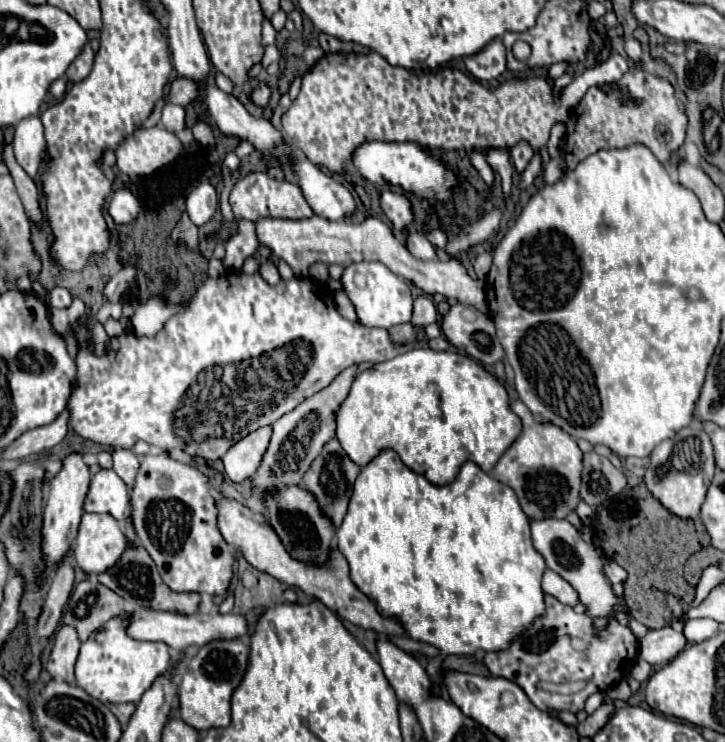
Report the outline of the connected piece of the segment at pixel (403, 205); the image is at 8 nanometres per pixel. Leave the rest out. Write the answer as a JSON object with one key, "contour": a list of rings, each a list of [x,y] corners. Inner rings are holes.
{"contour":[[[381,191],[379,197],[379,205],[385,213],[385,217],[391,221],[393,229],[405,229],[407,225],[413,223],[415,215],[413,215],[413,203],[409,201],[407,195],[403,193],[393,193],[393,191]]]}

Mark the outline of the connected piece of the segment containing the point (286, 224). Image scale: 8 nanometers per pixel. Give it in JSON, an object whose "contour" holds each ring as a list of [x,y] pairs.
{"contour":[[[263,217],[255,223],[255,233],[259,245],[271,249],[273,255],[287,261],[297,277],[307,277],[307,269],[311,263],[323,261],[327,265],[337,263],[341,267],[353,263],[353,261],[379,261],[387,265],[395,275],[401,275],[409,281],[413,281],[419,289],[425,293],[441,293],[449,301],[465,303],[481,313],[489,313],[487,301],[485,301],[485,285],[479,279],[469,277],[465,265],[451,257],[451,259],[435,259],[435,261],[421,261],[415,259],[405,245],[401,245],[391,229],[375,219],[369,217],[363,223],[351,223],[351,221],[323,221],[323,217],[309,217],[309,219],[273,219]]]}

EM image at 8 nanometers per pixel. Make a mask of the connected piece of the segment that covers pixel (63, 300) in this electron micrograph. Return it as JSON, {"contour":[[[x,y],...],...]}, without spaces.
{"contour":[[[53,287],[49,291],[49,301],[51,301],[51,307],[57,307],[57,309],[69,307],[71,305],[71,293],[63,287]]]}

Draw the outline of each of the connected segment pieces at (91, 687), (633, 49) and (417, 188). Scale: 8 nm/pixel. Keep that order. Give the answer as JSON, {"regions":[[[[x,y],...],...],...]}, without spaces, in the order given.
{"regions":[[[[130,612],[109,619],[99,631],[91,633],[87,641],[81,643],[79,657],[75,663],[75,683],[85,689],[91,697],[103,703],[139,703],[141,695],[151,687],[157,675],[169,669],[169,647],[161,641],[137,641],[125,631]]],[[[627,39],[625,41],[625,51],[627,51],[629,59],[635,61],[635,63],[641,63],[643,57],[645,57],[645,51],[643,51],[643,47],[641,47],[641,43],[637,39]]],[[[365,141],[361,143],[353,155],[351,161],[355,169],[369,179],[373,185],[383,187],[383,183],[389,185],[401,185],[401,189],[415,193],[417,197],[435,197],[439,203],[449,199],[449,193],[453,187],[461,183],[461,179],[453,173],[447,171],[441,161],[437,161],[429,149],[417,145],[417,143],[383,143],[383,141]]]]}

